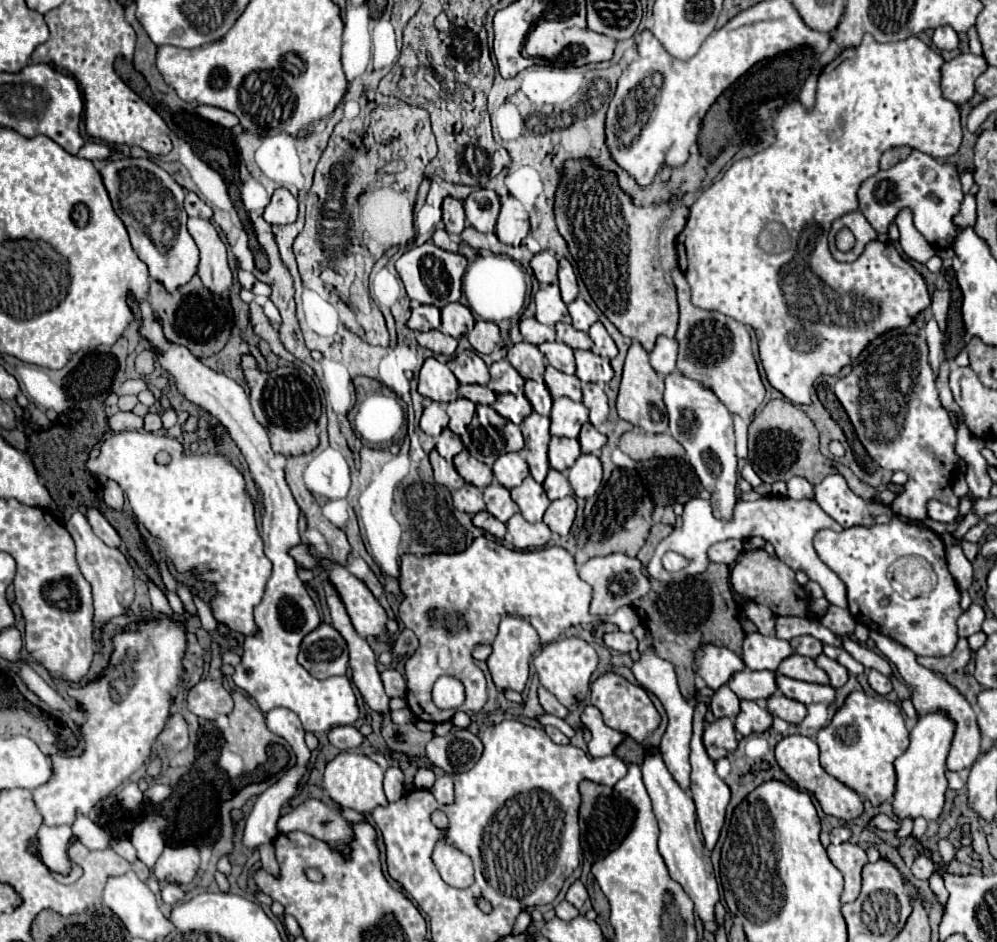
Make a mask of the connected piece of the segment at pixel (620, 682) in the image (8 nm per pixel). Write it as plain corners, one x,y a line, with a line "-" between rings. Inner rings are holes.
605,673
603,677
599,677
593,683
593,687
591,687
591,703
603,713
603,721
609,727
627,733
629,737
633,737
639,743
643,743
647,739
647,735
653,733
661,723
661,717
659,717
655,705
651,703
649,695
645,693
645,689
631,685
629,681
625,681
617,673

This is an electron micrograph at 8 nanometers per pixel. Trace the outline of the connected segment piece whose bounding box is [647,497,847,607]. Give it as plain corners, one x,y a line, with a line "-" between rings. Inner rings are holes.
695,497
691,501
685,503
685,511
683,511
683,527
675,527
675,531
665,537
657,549
655,555
647,567
651,579
657,581
673,581
673,579
681,579
687,575
697,575
703,573
709,565
709,555
707,549
719,541
727,541
727,539
749,539
749,537
763,537
765,541
773,543
779,559
783,559
791,569
801,569
807,573
807,577
811,581
817,581
821,585
821,589
825,591
825,597
829,599
829,603
837,605
837,607
847,607
847,595
845,595
845,587
843,581
837,579
837,575
819,559
819,555
815,555
813,549
813,537
817,531
821,529
833,529
833,531
843,531
843,527
831,519
813,499
789,499
789,497
763,497
759,501
739,501
733,509
733,517
731,519
717,519
713,517
711,511
711,503
-
667,551
675,551
679,555
683,555
685,559
689,559
689,565
677,573
669,573
663,569
661,559

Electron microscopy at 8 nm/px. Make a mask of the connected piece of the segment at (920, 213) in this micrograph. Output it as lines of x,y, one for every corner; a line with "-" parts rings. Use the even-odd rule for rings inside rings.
913,151
905,161
887,171
879,171
877,175
863,181
857,195
859,209
877,233
887,235
889,225
895,221
897,213
907,207
913,213
915,229
927,239
927,243
931,243
933,247
937,245
935,249
951,247
955,235
959,235
959,227
953,225
953,215
957,215
961,207
963,189
959,179
959,167
955,163
939,163
937,159
921,151

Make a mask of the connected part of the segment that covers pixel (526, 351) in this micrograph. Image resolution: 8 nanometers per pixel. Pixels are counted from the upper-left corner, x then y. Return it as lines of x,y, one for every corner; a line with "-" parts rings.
521,341
509,349
507,359
519,371
523,379
543,379
545,359
543,359
543,353
535,345

